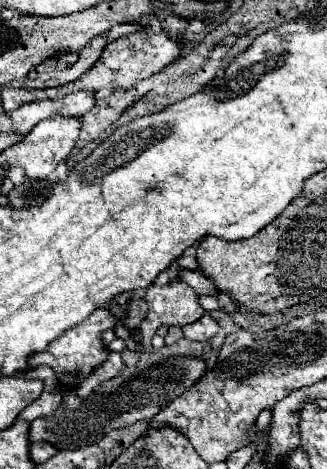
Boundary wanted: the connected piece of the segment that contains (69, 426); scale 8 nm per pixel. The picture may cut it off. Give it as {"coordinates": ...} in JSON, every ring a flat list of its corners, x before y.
{"coordinates":[[170,356,160,364,152,364,140,368,130,378,122,378,112,384,108,390,94,392,88,400,76,396,74,390,64,390,64,398,60,408,46,416,36,418,30,428,30,442,50,442,58,450,76,450,80,446,96,444,112,430,120,430,132,426,140,420,152,420,156,412,166,408,172,400,182,396,196,380,200,380,206,372,206,362,196,356]]}

